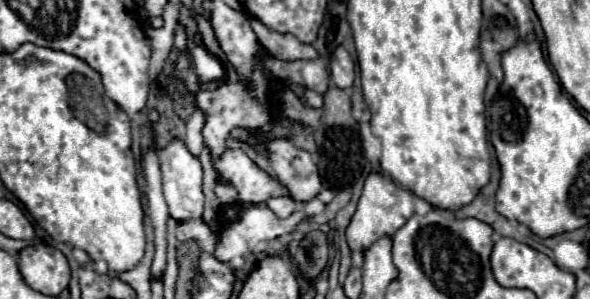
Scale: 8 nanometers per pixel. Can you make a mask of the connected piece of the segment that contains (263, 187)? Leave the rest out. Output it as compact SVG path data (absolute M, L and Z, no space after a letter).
M240 147L226 149L214 167L238 191L236 205L252 203L254 207L266 207L268 197L290 193L282 181L260 169Z

